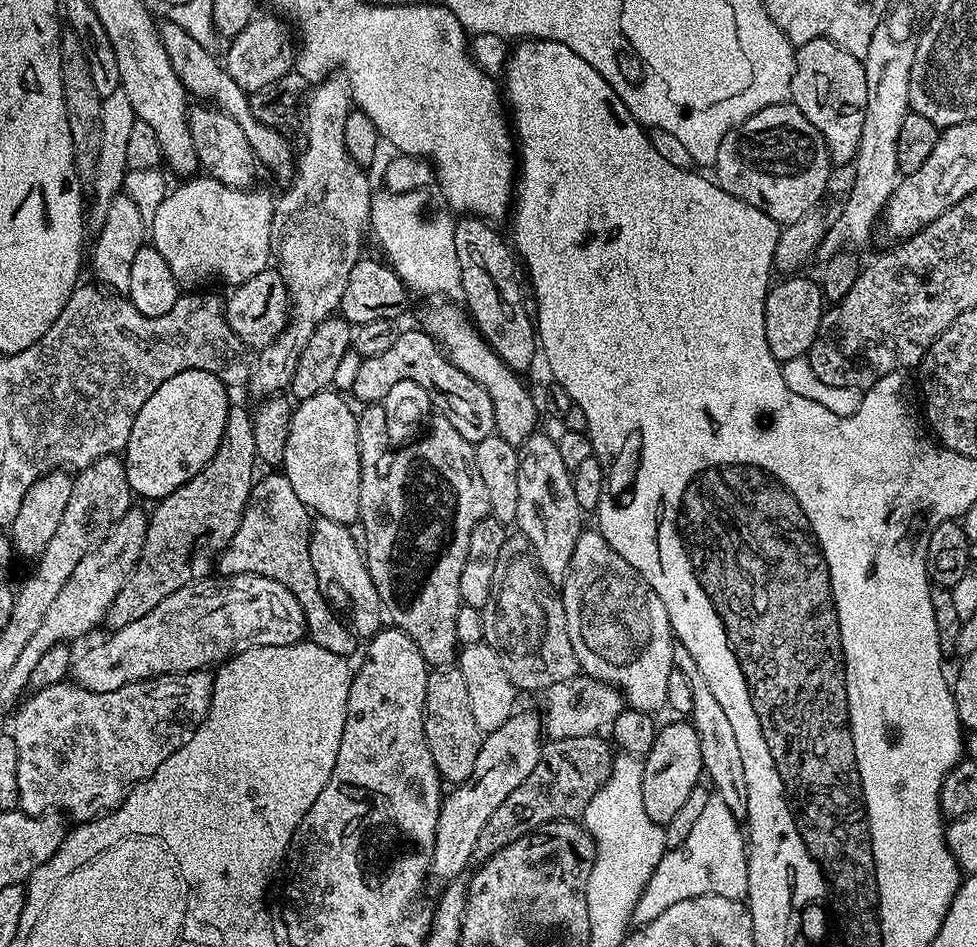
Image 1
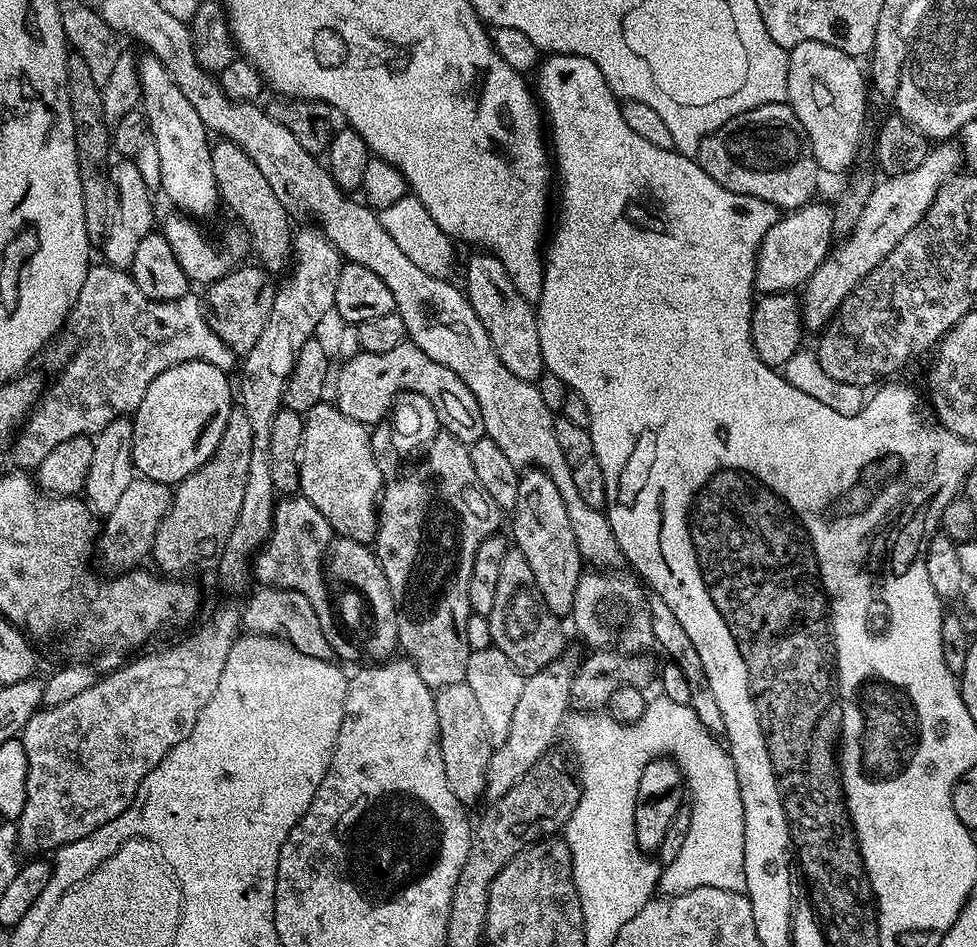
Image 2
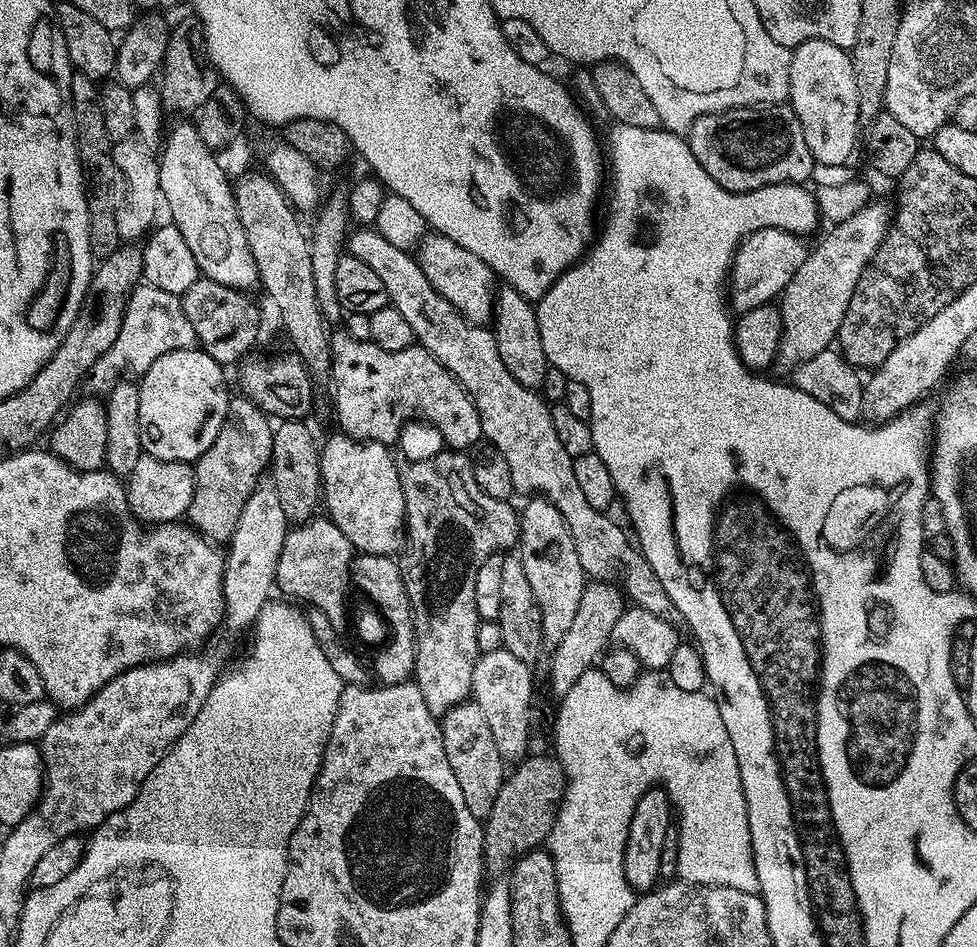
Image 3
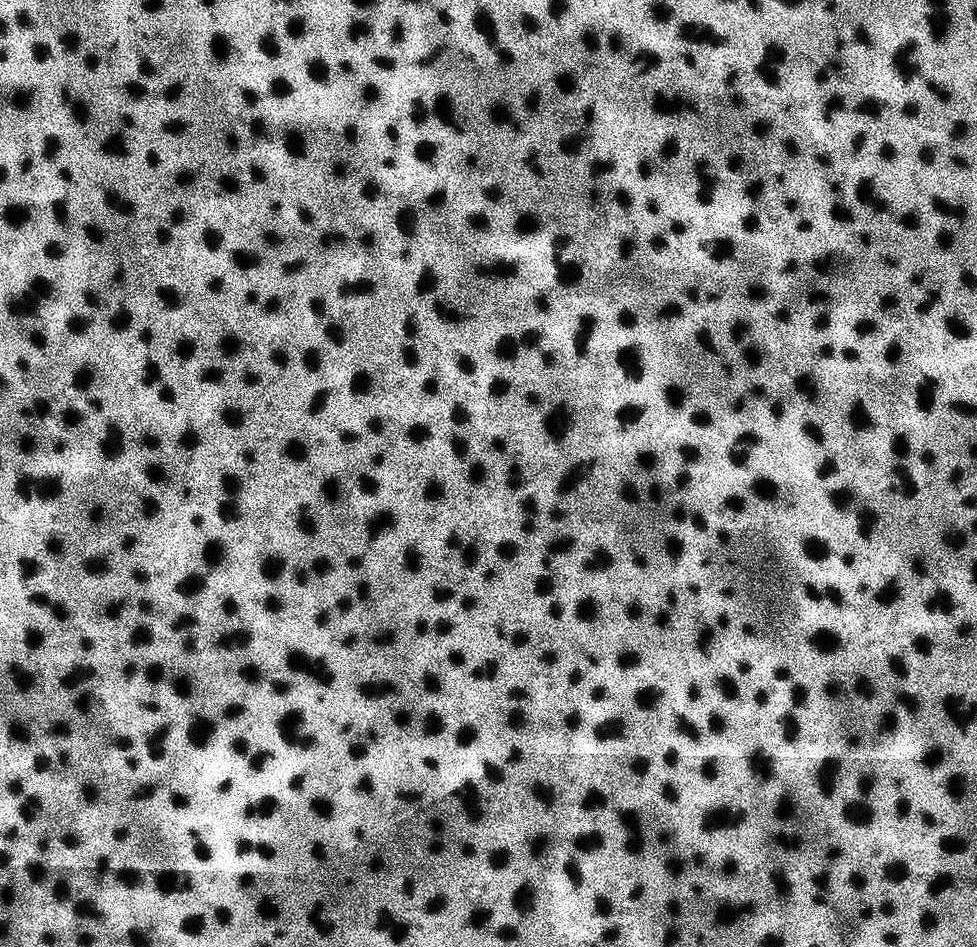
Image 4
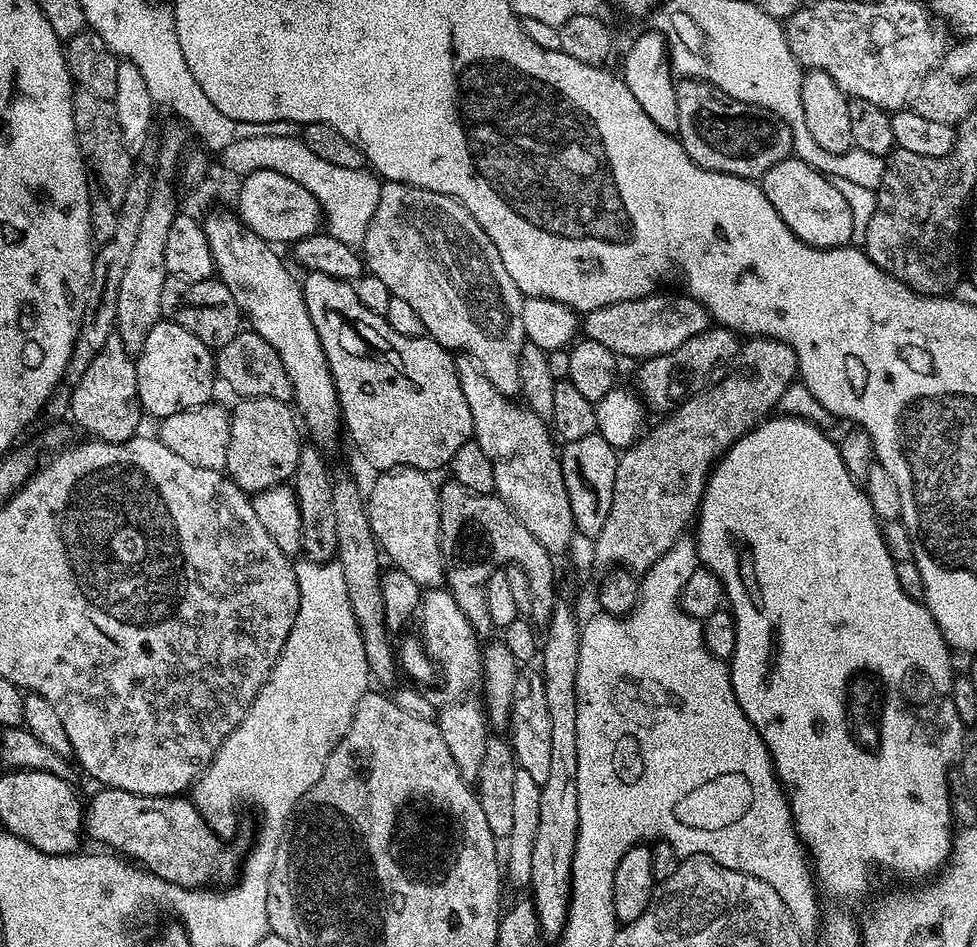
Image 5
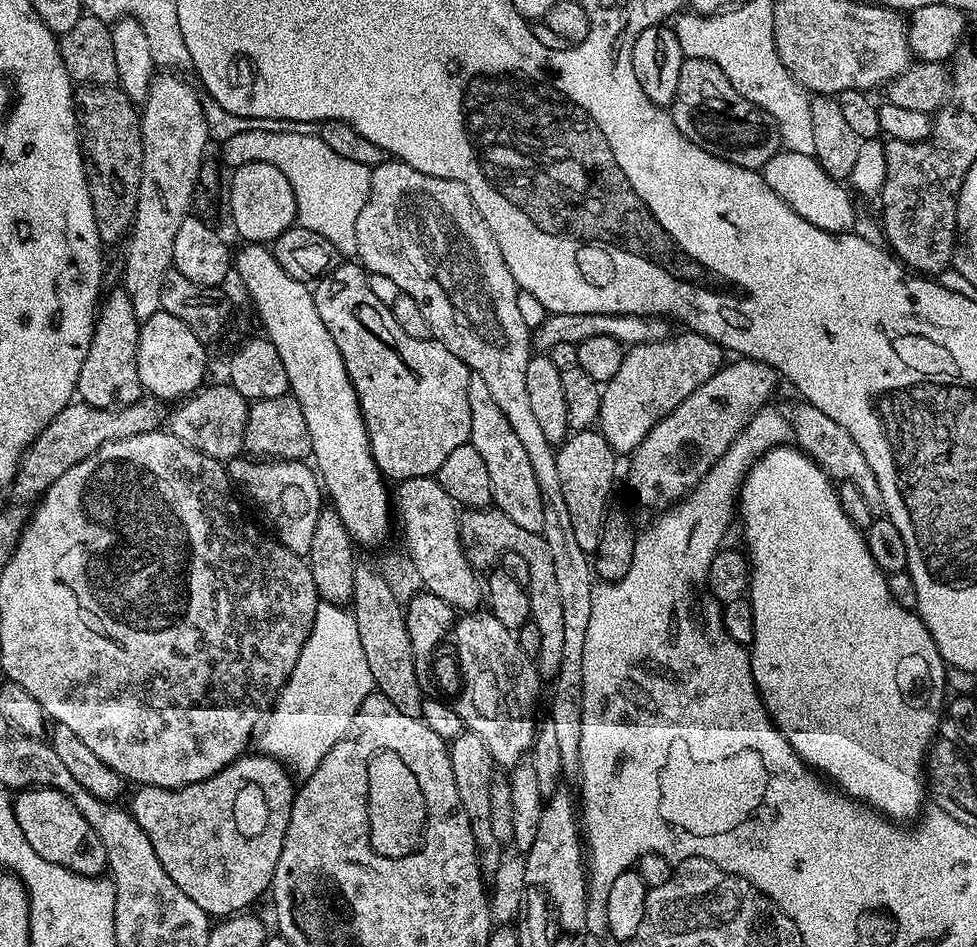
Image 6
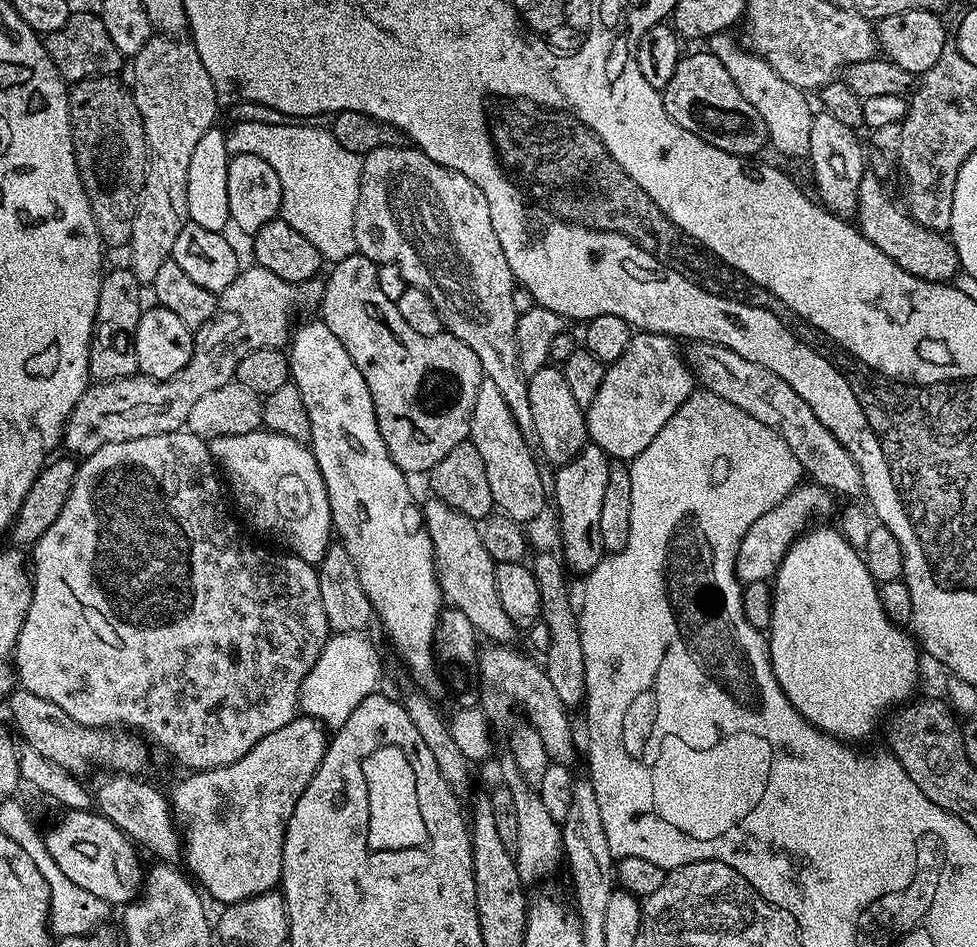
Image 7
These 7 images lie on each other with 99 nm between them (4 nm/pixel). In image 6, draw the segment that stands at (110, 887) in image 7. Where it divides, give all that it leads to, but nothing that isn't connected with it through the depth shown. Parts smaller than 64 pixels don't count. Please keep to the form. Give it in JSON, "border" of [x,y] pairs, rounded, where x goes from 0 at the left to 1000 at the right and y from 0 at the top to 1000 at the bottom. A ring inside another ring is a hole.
{"border":[[[26,832],[15,837],[13,853],[18,871],[23,872],[23,878],[28,888],[34,893],[35,901],[41,902],[48,910],[64,914],[76,923],[93,926],[101,926],[110,918],[108,893],[104,893],[104,885],[96,881],[92,868],[88,868],[88,864],[80,860],[80,851],[76,851],[76,847],[68,843],[68,838],[54,832]]]}

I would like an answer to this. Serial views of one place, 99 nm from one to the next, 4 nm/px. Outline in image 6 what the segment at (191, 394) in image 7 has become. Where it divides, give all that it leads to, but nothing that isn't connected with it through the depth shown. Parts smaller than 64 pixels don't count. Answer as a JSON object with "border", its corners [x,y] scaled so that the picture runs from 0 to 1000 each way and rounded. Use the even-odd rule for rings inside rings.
{"border":[[[144,420],[135,427],[120,429],[118,431],[97,431],[85,424],[75,424],[69,427],[53,442],[49,449],[43,454],[43,458],[39,458],[39,463],[35,463],[35,467],[25,475],[20,485],[20,492],[16,496],[16,504],[13,505],[10,512],[10,520],[13,520],[15,527],[20,530],[30,530],[40,525],[55,509],[59,509],[59,505],[63,505],[63,501],[68,501],[68,496],[72,496],[72,492],[76,492],[80,488],[84,488],[84,484],[92,484],[92,479],[96,479],[96,475],[100,475],[104,470],[112,469],[118,465],[125,463],[133,463],[140,460],[146,456],[159,456],[165,451],[166,439],[164,444],[165,428],[156,420]]]}

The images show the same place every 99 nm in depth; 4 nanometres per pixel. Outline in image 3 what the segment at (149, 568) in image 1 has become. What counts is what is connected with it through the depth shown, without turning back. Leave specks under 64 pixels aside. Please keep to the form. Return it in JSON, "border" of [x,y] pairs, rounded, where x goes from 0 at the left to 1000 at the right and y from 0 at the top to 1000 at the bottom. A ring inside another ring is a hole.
{"border":[[[242,416],[233,423],[231,441],[227,446],[227,454],[223,454],[223,463],[215,470],[215,475],[207,479],[199,488],[201,499],[201,515],[197,520],[197,527],[190,533],[191,548],[195,556],[200,558],[206,566],[217,572],[232,572],[237,569],[237,561],[244,551],[244,543],[248,543],[248,534],[252,526],[261,517],[262,512],[267,510],[269,501],[275,493],[278,484],[278,458],[280,455],[279,445],[274,436],[268,434],[259,422],[249,416]]]}

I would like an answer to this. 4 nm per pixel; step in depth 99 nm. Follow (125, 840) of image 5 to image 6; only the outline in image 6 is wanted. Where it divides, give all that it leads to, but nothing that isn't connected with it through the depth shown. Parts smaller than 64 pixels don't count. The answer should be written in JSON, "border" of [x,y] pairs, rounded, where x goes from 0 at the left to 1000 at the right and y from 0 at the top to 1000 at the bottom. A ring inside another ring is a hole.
{"border":[[[247,797],[240,806],[233,807],[226,815],[207,826],[199,826],[185,832],[163,832],[153,828],[140,831],[139,837],[135,841],[135,849],[133,848],[135,863],[147,878],[149,885],[154,885],[154,893],[158,893],[158,902],[162,902],[162,910],[166,910],[166,919],[170,919],[170,923],[174,923],[174,927],[178,927],[178,936],[182,936],[182,940],[186,940],[186,944],[192,945],[202,957],[207,957],[207,961],[217,969],[230,969],[249,964],[258,959],[257,955],[269,942],[271,945],[277,939],[278,924],[285,914],[285,902],[289,902],[289,889],[293,885],[293,872],[297,872],[301,827],[299,828],[300,820],[297,818],[296,812],[278,798],[254,797]]]}

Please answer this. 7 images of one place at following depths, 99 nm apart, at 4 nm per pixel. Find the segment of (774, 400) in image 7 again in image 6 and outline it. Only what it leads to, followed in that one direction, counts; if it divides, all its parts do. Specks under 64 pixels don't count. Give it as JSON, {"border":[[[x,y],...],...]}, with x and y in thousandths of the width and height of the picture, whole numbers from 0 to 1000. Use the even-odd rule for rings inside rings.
{"border":[[[826,424],[820,426],[820,431],[809,440],[813,457],[814,472],[831,483],[839,495],[853,508],[873,510],[881,518],[893,542],[897,543],[904,537],[903,517],[899,517],[899,505],[895,505],[895,496],[890,496],[890,488],[886,488],[886,479],[878,475],[878,467],[866,458],[866,453],[858,450],[854,441],[841,437],[837,429]]]}

